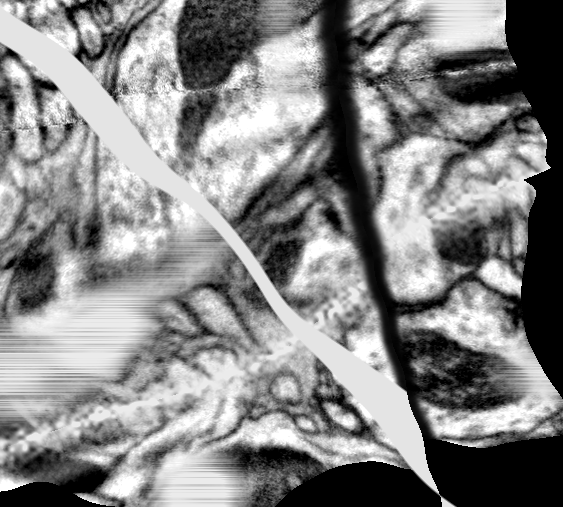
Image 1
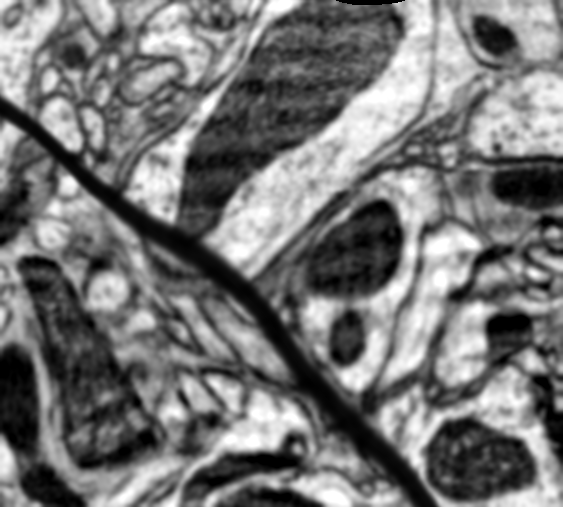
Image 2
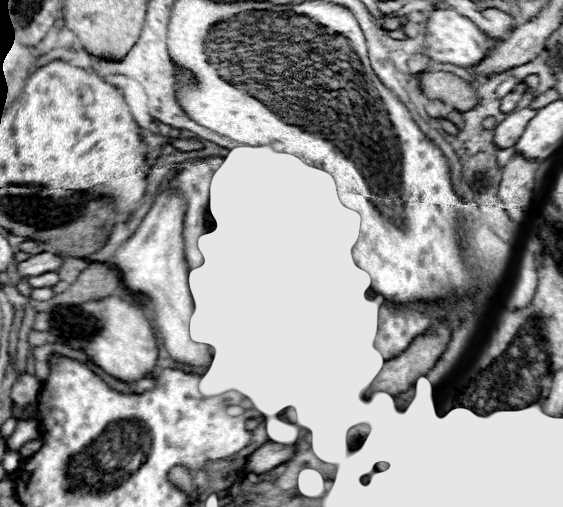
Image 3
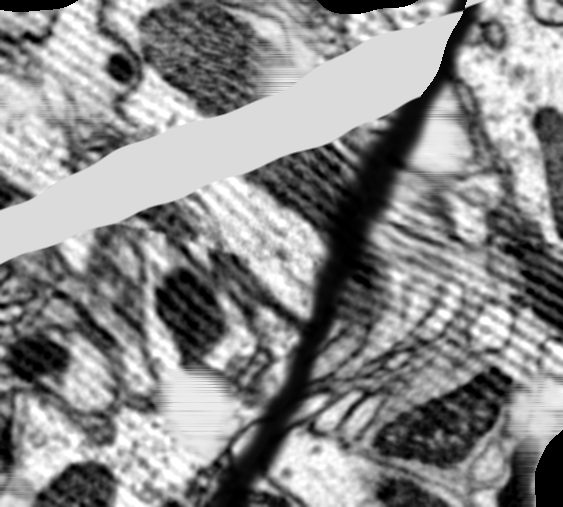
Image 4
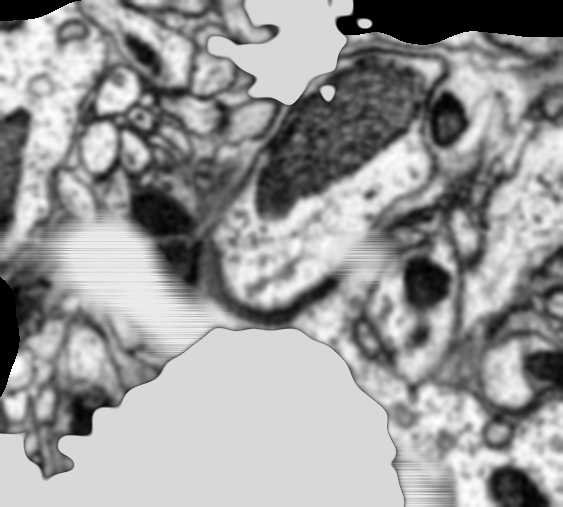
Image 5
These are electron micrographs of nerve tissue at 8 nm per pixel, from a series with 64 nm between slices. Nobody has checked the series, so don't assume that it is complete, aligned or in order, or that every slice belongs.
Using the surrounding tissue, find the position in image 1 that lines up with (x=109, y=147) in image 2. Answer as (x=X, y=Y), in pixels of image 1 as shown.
(x=100, y=37)

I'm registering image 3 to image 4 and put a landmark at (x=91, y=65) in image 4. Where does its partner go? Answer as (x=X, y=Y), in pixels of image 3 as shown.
(x=168, y=74)

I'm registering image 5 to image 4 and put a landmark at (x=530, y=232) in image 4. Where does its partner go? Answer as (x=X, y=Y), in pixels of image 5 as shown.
(x=42, y=230)

